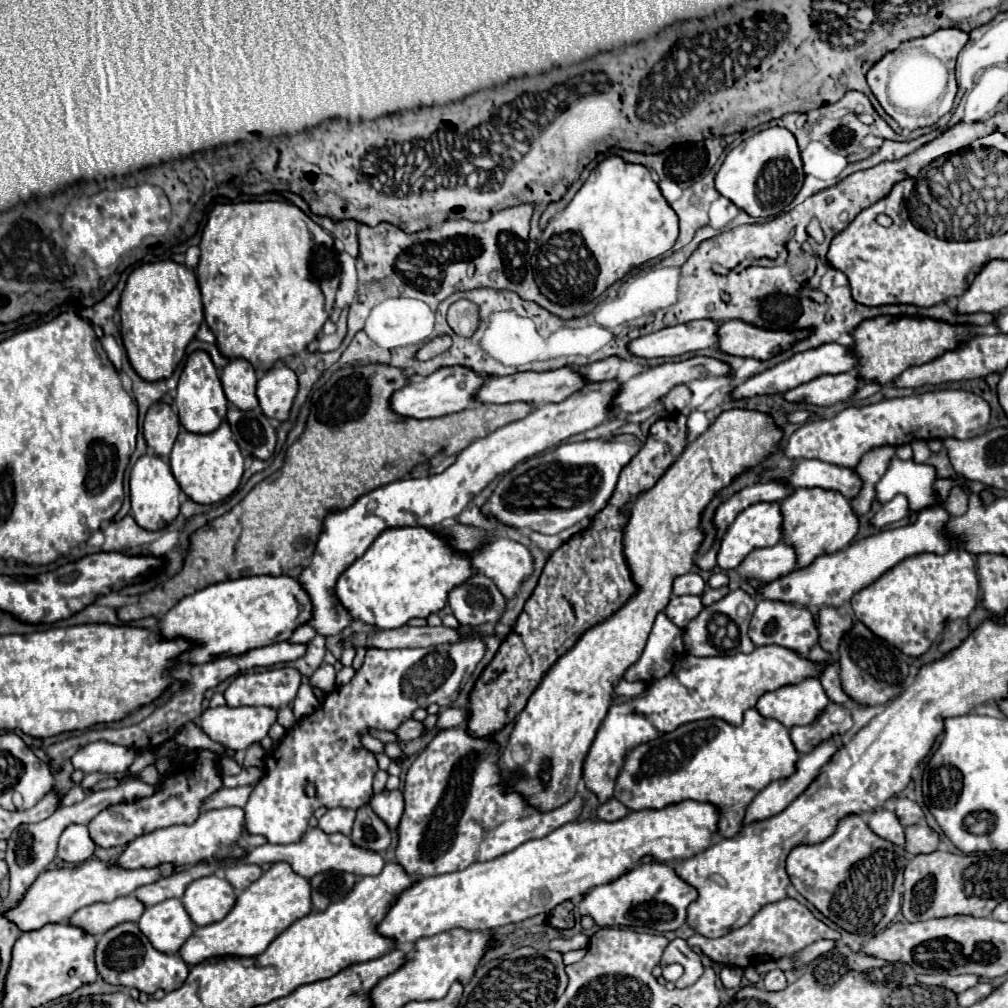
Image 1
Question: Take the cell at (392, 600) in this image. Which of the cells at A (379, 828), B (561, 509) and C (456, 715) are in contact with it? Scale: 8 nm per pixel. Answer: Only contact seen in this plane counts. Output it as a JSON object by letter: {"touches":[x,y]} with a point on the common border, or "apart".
{"A":"apart","B":"apart","C":"apart"}

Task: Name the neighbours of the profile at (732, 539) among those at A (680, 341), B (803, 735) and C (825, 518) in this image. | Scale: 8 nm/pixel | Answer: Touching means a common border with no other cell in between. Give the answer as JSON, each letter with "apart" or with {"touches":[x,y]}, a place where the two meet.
{"A":"apart","B":"apart","C":{"touches":[781,521]}}

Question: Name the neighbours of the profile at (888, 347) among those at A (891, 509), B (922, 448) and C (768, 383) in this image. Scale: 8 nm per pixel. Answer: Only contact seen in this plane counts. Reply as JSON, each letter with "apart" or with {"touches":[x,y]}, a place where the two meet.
{"A":"apart","B":"apart","C":{"touches":[854,356]}}

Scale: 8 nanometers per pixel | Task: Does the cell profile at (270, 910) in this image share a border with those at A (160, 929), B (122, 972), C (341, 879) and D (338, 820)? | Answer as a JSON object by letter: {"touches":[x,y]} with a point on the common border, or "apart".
{"A":{"touches":[186,939]},"B":{"touches":[181,959]},"C":{"touches":[310,893]},"D":"apart"}

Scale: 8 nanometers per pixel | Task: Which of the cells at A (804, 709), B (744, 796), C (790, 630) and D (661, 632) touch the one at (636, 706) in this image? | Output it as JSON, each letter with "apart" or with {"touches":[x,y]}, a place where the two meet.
{"A":{"touches":[783,685]},"B":{"touches":[672,731]},"C":{"touches":[783,647]},"D":{"touches":[669,672]}}

